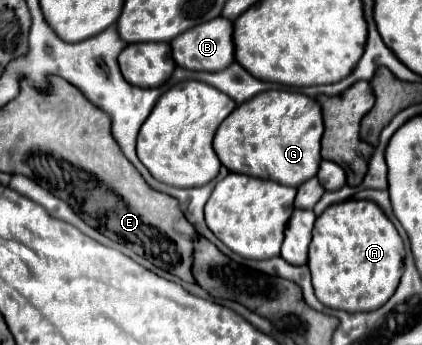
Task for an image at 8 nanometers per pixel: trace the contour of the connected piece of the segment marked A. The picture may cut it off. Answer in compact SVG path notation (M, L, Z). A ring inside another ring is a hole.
M349 199L327 207L315 221L309 269L317 299L333 309L375 311L395 293L403 269L403 241L395 225L373 201Z

